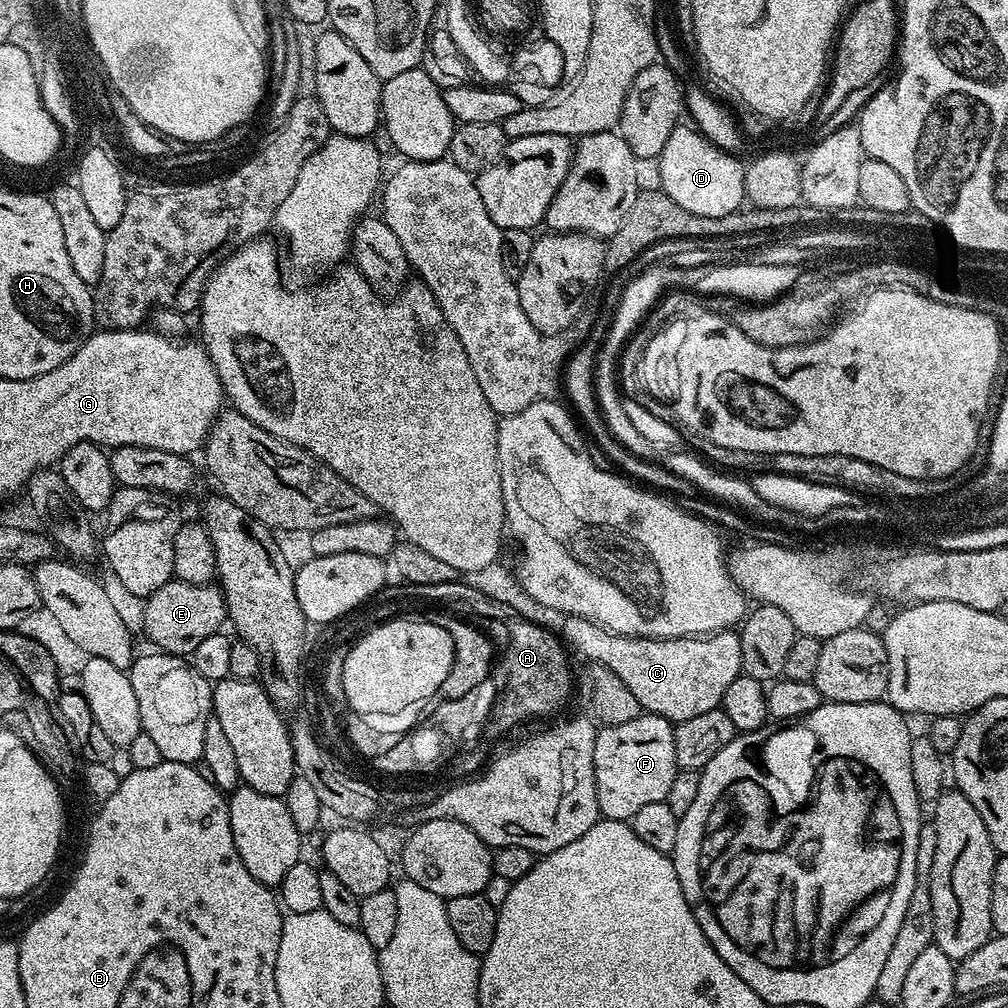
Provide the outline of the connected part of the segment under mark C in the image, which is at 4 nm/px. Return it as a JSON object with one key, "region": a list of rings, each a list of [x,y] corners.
{"region":[[[577,616],[567,617],[563,621],[563,628],[563,643],[573,653],[581,652],[586,658],[585,661],[614,670],[614,674],[618,674],[618,678],[626,682],[626,687],[632,691],[634,698],[638,698],[645,713],[661,716],[673,722],[695,718],[697,714],[706,714],[706,710],[721,707],[724,703],[726,686],[730,686],[734,678],[742,675],[742,646],[739,635],[732,630],[713,632],[703,638],[683,636],[677,640],[643,640],[637,636],[619,636],[586,618]]]}

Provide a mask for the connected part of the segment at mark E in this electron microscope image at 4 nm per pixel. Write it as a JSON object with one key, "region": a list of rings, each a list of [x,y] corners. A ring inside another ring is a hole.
{"region":[[[175,578],[168,580],[143,601],[144,632],[152,636],[157,649],[169,656],[191,657],[194,650],[210,634],[221,631],[226,624],[224,594],[215,583],[191,584]]]}

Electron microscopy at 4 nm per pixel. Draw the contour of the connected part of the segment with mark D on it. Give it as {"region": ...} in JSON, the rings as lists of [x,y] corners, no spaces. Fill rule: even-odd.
{"region":[[[681,126],[670,134],[662,154],[659,187],[678,206],[690,210],[690,214],[702,214],[702,218],[722,218],[722,214],[741,211],[745,203],[743,163],[735,155],[722,151],[712,145],[700,131],[692,126]],[[741,203],[741,204],[740,204]]]}

